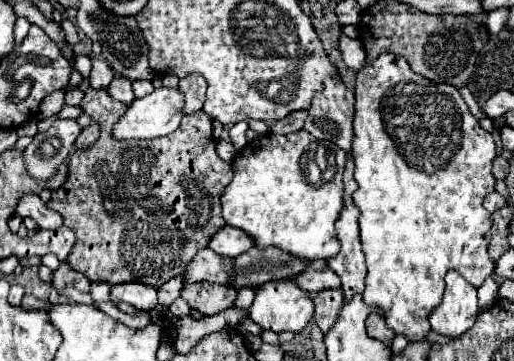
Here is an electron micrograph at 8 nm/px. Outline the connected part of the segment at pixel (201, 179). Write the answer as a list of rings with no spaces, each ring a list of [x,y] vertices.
[[[88,88],[80,108],[100,122],[100,138],[84,150],[76,150],[70,156],[70,176],[66,184],[52,192],[48,208],[54,208],[64,216],[64,224],[76,232],[76,244],[71,249],[66,264],[86,274],[92,282],[142,282],[160,286],[162,282],[182,276],[186,260],[194,256],[198,248],[204,248],[210,236],[224,226],[220,196],[232,180],[232,166],[216,154],[216,142],[212,138],[212,118],[204,110],[182,118],[182,124],[170,134],[154,140],[126,140],[118,142],[110,136],[110,128],[124,116],[126,106],[110,98],[106,88]]]

